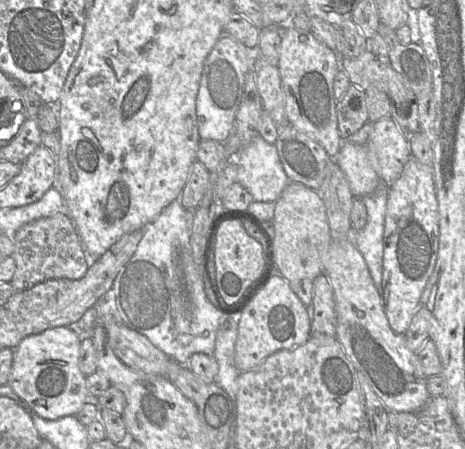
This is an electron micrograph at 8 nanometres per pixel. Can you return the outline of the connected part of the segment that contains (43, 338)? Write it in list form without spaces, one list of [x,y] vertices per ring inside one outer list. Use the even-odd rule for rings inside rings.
[[[55,327],[25,337],[14,349],[8,384],[14,393],[41,418],[57,420],[67,415],[76,416],[83,405],[91,400],[86,388],[86,376],[78,365],[80,345],[81,338],[71,327]]]

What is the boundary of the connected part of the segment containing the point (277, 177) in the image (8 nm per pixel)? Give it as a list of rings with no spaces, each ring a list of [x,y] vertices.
[[[260,134],[243,146],[232,162],[237,164],[236,182],[251,194],[254,201],[276,202],[289,183],[275,145],[266,142]]]

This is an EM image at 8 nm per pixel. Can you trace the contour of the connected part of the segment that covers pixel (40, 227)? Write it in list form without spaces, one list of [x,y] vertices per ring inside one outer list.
[[[56,213],[22,226],[15,235],[12,257],[16,262],[16,271],[11,281],[15,291],[24,291],[52,279],[81,279],[91,263],[67,213]]]

